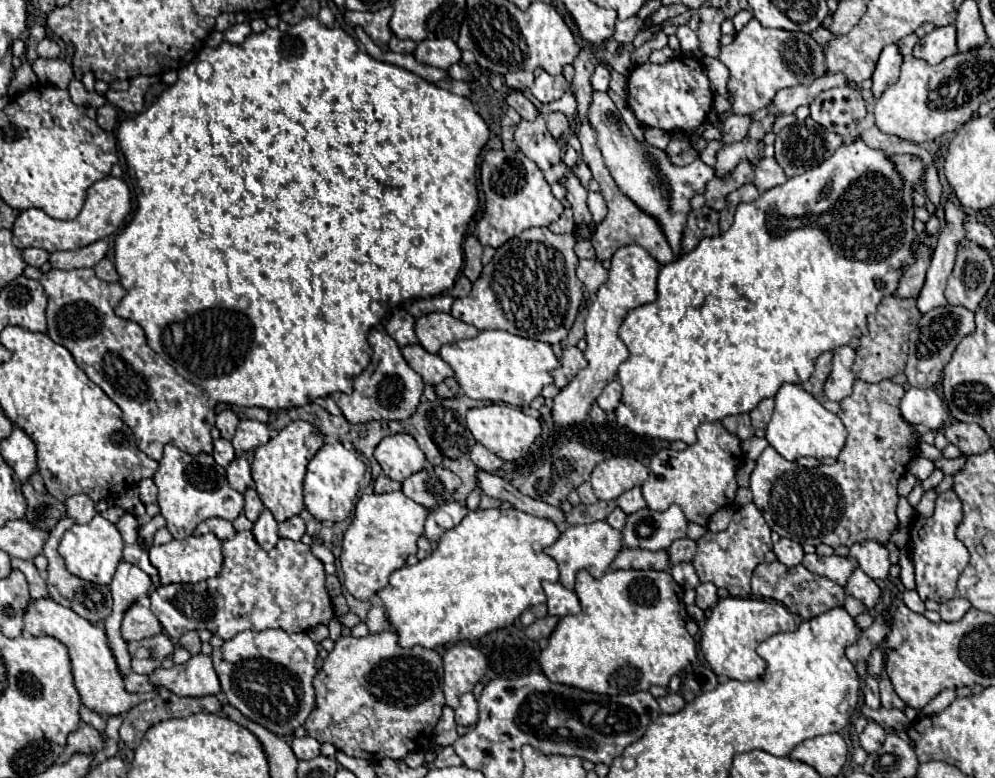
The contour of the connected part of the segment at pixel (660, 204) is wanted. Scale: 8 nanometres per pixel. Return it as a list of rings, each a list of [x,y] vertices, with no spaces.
[[[598,91],[594,93],[594,99],[592,99],[592,105],[588,111],[588,119],[598,133],[600,151],[604,155],[604,161],[606,161],[616,185],[620,187],[620,191],[626,197],[632,197],[632,201],[636,201],[636,205],[640,205],[640,209],[644,209],[644,213],[648,213],[650,217],[656,217],[656,221],[660,221],[660,229],[662,229],[672,253],[678,257],[684,225],[686,225],[688,213],[692,211],[690,199],[698,193],[704,193],[706,183],[714,177],[714,169],[704,165],[700,161],[700,157],[686,167],[672,165],[666,151],[650,145],[648,141],[642,141],[642,143],[636,141],[632,131],[628,129],[628,125],[622,121],[620,111],[616,109],[616,105],[612,103],[612,99],[606,93],[598,93]]]

